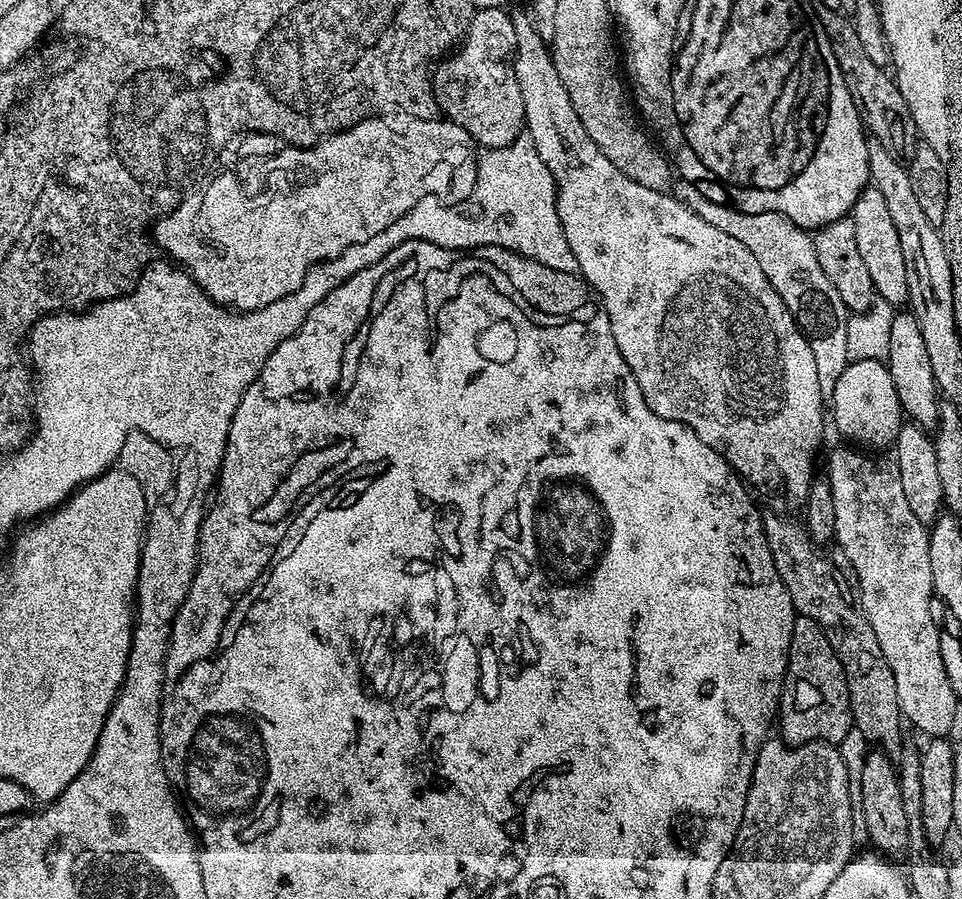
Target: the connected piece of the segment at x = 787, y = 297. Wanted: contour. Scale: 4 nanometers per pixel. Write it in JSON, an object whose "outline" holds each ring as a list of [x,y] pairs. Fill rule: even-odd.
{"outline":[[[680,182],[675,185],[675,188],[676,198],[680,199],[688,209],[697,212],[706,222],[710,222],[710,226],[718,226],[718,230],[730,234],[730,238],[738,238],[738,242],[742,242],[742,246],[746,246],[750,254],[758,258],[758,266],[762,266],[762,274],[766,274],[766,278],[772,283],[782,302],[786,302],[786,306],[796,317],[796,324],[810,342],[810,351],[814,353],[814,362],[818,365],[818,386],[825,398],[831,398],[834,394],[834,386],[838,386],[838,378],[842,378],[850,363],[846,350],[846,326],[850,313],[842,298],[838,298],[838,290],[834,290],[830,278],[826,278],[826,270],[818,266],[818,254],[812,245],[813,237],[805,229],[790,222],[785,216],[778,215],[777,212],[750,214],[727,204],[710,202],[692,184]]]}

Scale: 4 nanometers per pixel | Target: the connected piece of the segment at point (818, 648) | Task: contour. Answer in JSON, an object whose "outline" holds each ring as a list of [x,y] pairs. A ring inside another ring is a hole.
{"outline":[[[797,615],[790,634],[788,670],[784,673],[784,689],[778,709],[779,739],[789,746],[823,742],[839,745],[853,731],[852,707],[846,674],[830,638],[809,616]]]}

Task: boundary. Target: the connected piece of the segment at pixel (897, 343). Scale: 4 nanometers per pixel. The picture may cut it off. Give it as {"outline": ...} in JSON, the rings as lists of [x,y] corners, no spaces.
{"outline":[[[911,310],[896,312],[894,322],[890,322],[890,350],[886,357],[886,380],[896,391],[896,400],[904,407],[909,421],[925,430],[935,429],[940,420],[939,388],[934,382],[934,370],[930,366],[930,357],[922,339],[922,330],[918,326],[918,318],[914,318]]]}

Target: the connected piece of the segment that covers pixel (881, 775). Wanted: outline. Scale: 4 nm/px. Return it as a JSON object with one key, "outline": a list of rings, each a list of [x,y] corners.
{"outline":[[[883,750],[872,753],[860,764],[860,792],[858,788],[858,812],[864,815],[864,832],[872,839],[871,847],[881,856],[897,858],[909,855],[908,835],[910,826],[906,810],[902,806],[902,790],[898,790],[900,773],[893,757]]]}

